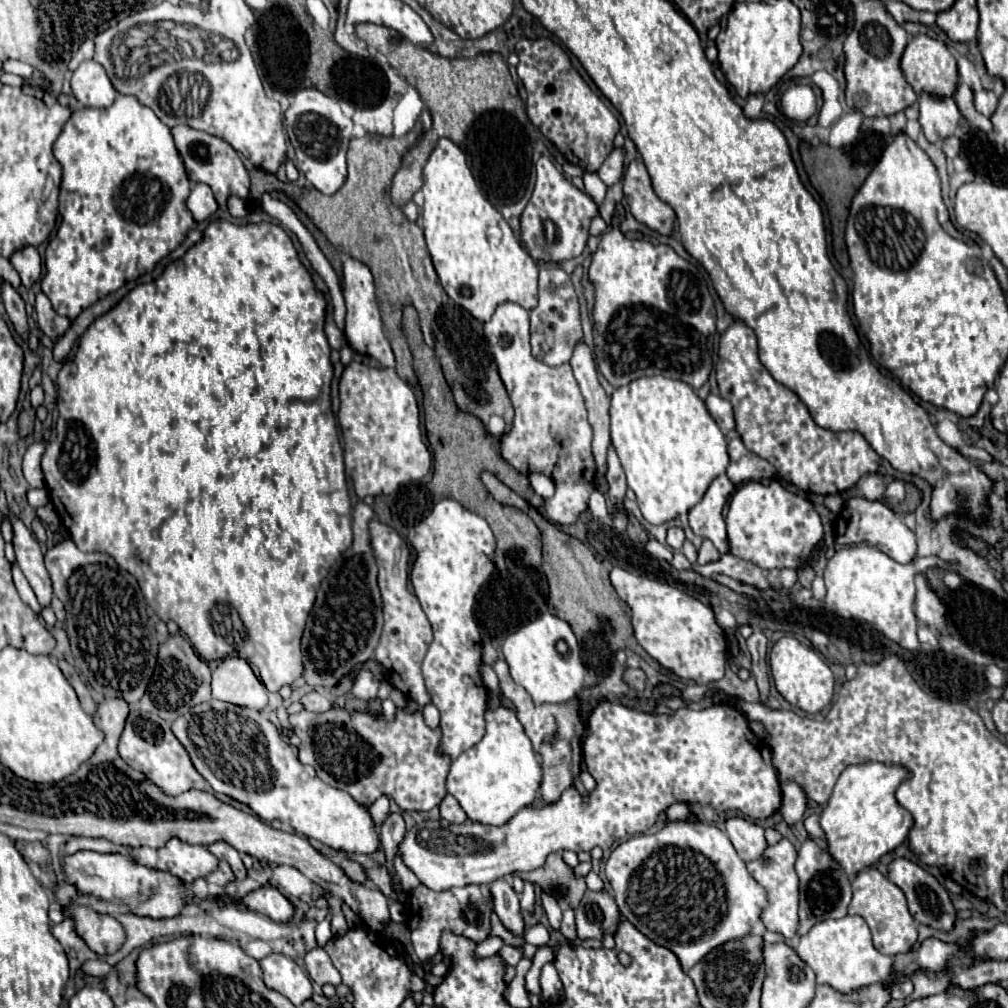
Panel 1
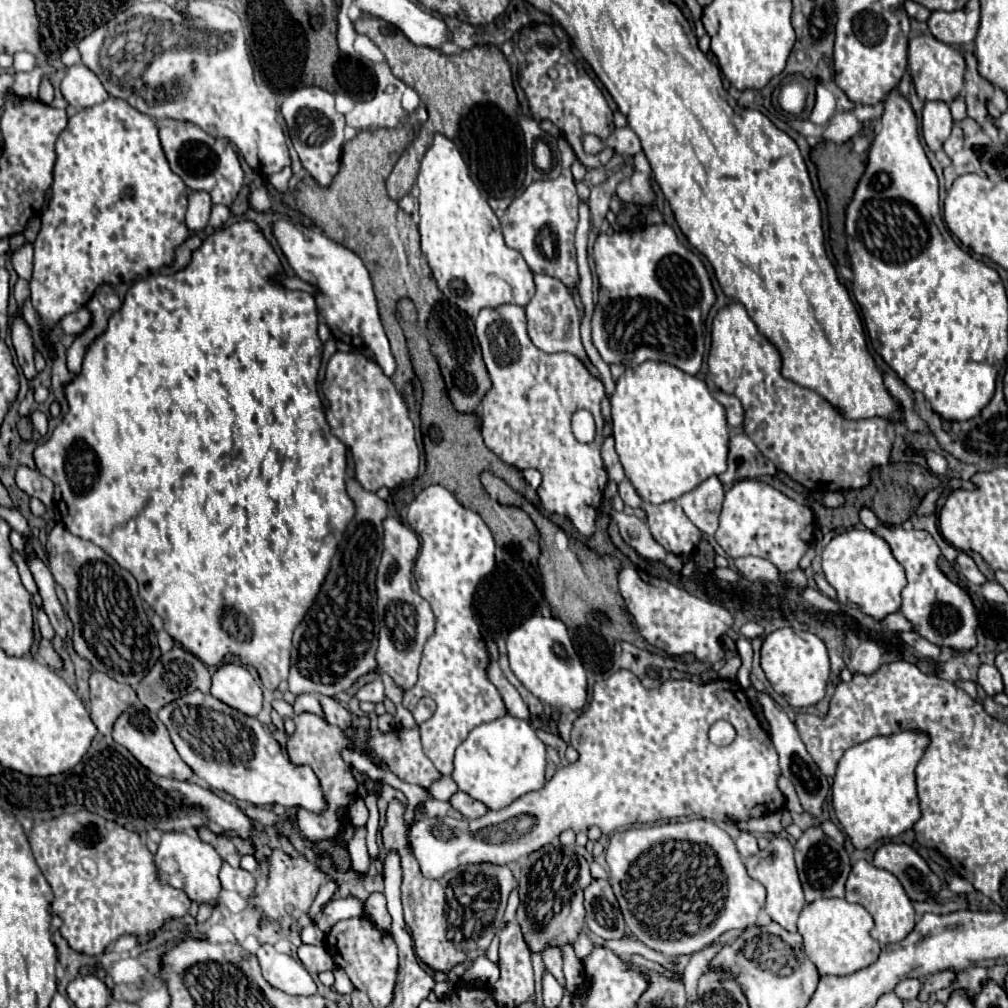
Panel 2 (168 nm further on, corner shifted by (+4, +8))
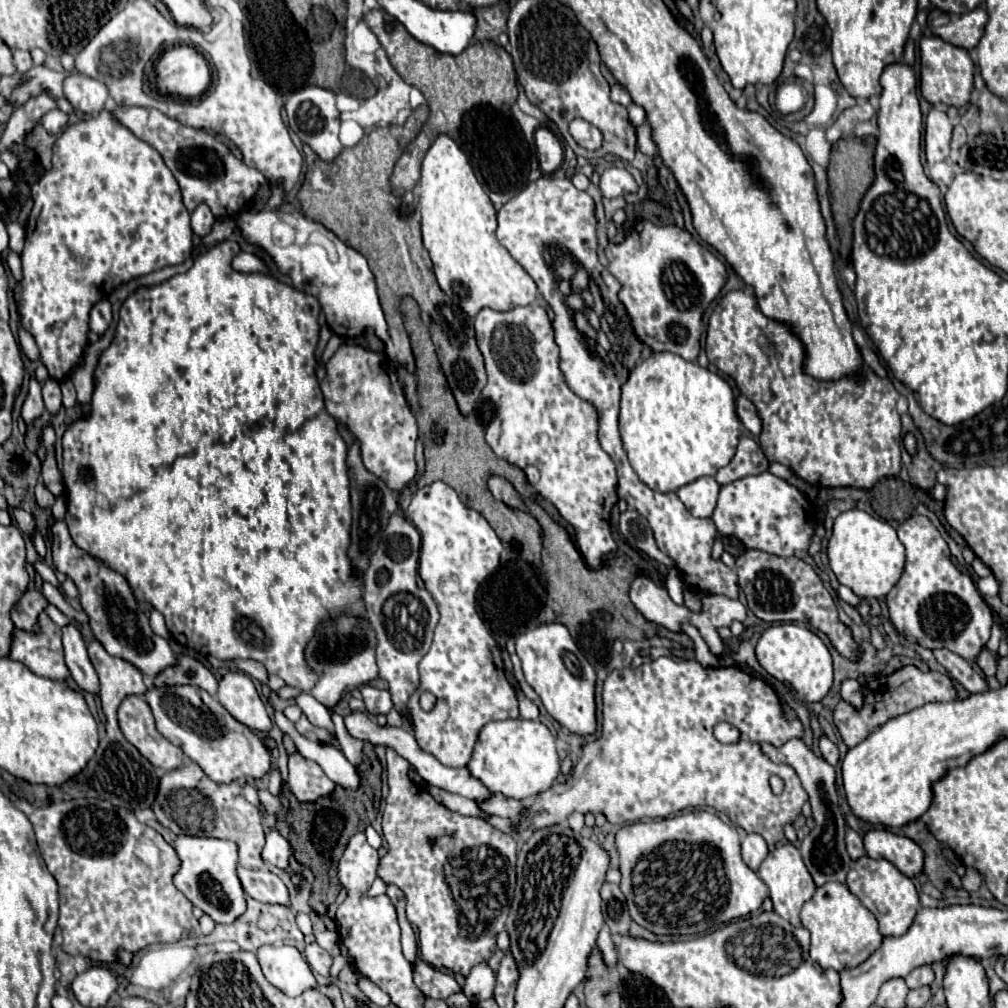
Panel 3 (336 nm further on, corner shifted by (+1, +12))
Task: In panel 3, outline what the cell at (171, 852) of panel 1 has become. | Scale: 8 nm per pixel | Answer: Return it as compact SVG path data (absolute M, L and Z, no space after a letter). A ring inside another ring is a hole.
M180 835L174 841L174 849L182 861L180 871L174 875L174 885L186 895L186 899L214 919L214 923L230 925L246 911L246 897L238 879L238 847L226 839L214 837L188 837Z

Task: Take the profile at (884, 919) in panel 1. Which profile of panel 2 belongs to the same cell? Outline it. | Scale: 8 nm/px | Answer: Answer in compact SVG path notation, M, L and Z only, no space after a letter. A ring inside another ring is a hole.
M861 859L861 861L857 861L853 865L851 875L849 875L845 887L847 887L845 899L849 903L859 903L859 905L867 907L867 911L871 913L871 917L875 921L871 937L875 941L879 941L881 945L899 943L901 939L905 939L913 931L913 927L915 927L915 909L913 909L913 903L909 901L909 897L905 895L899 879L893 873L877 869L869 861Z

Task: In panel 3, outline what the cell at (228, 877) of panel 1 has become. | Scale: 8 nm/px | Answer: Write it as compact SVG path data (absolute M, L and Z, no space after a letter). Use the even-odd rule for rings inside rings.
M238 867L238 875L240 875L244 891L250 897L254 897L256 901L268 903L268 905L286 905L286 907L290 907L288 889L280 881L280 877L274 875L272 871L268 871L268 869L252 871L252 869Z

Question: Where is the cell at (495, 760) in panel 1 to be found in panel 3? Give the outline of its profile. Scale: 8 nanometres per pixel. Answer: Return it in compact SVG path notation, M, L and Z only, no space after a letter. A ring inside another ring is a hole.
M504 719L484 725L468 767L492 793L502 793L512 799L532 799L550 789L560 775L560 757L556 753L556 739L544 723Z

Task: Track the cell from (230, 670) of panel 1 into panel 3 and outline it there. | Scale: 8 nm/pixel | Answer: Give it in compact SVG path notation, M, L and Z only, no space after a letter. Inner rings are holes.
M228 671L218 687L218 701L242 725L254 733L268 733L272 719L262 703L254 681L240 671Z

